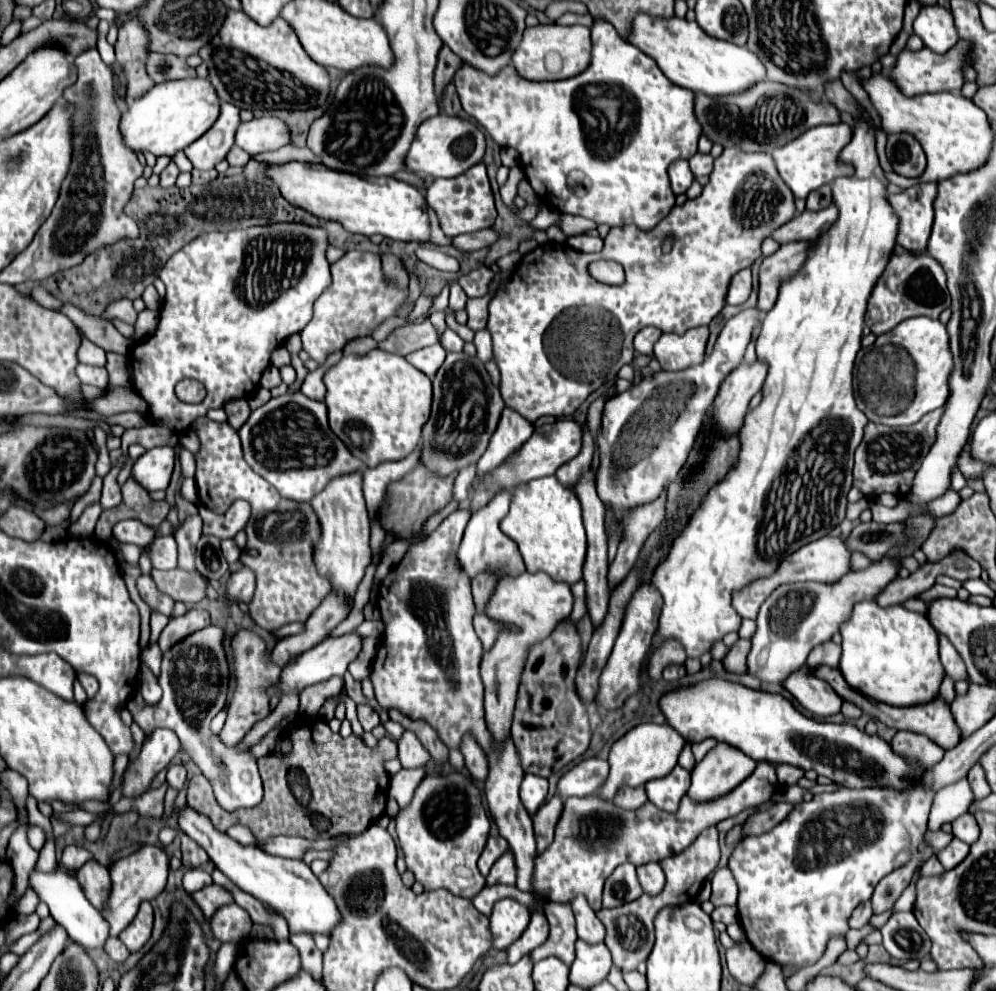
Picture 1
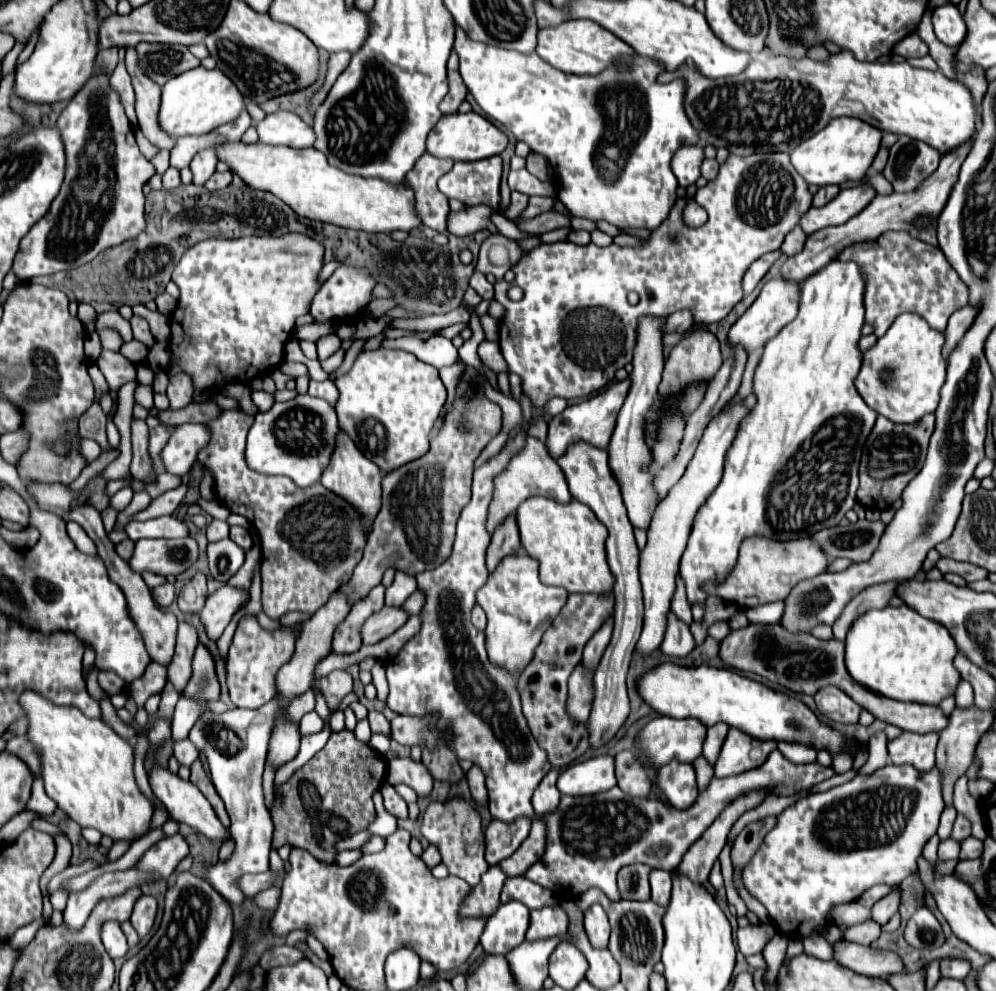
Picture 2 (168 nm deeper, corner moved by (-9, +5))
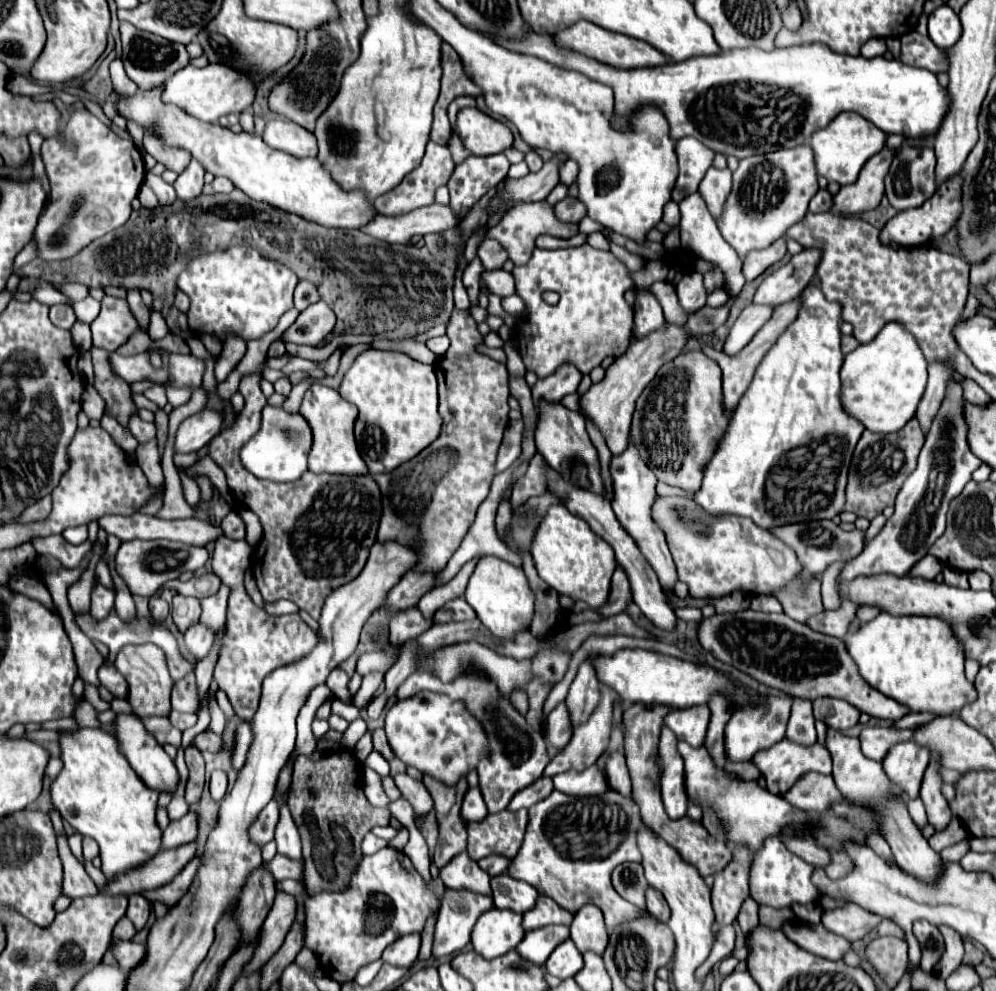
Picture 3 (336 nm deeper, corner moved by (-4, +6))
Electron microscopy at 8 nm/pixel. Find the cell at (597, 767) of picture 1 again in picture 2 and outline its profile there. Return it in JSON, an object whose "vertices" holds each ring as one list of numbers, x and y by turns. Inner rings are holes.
{"vertices":[[607,754,569,766,557,780,559,792,569,796,597,794,603,790,611,790,611,786,615,784,617,782,615,782,613,758]]}

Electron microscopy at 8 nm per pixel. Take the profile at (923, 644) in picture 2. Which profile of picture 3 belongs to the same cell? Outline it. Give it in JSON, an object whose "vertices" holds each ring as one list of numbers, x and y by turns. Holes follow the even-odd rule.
{"vertices":[[882,611,876,619,862,623,846,635,846,649,854,659,860,677,886,697,908,705,912,711,934,711,936,715,952,715,966,703,976,699,976,689,964,677,964,653,950,625,938,617,896,617]]}

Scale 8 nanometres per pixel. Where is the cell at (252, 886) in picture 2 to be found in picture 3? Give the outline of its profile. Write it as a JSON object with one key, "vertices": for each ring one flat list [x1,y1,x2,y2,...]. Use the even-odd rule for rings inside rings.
{"vertices":[[276,855,270,863,264,863,262,869,268,869,268,873,274,877,274,881,282,881,282,879,300,879,302,877,302,865,296,861,290,861,284,855]]}

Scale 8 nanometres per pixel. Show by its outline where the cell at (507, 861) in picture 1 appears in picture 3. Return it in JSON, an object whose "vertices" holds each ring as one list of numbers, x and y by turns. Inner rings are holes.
{"vertices":[[446,889,436,921,432,955,442,957,464,949,470,943,470,931,476,919,492,907,494,903,490,895,468,889]]}

